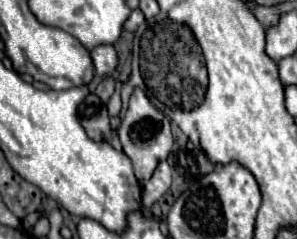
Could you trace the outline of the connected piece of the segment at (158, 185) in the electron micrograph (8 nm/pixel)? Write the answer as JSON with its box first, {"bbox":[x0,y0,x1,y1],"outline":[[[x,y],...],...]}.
{"bbox":[142,162,170,218],"outline":[[[160,162],[158,168],[154,170],[152,178],[142,184],[142,208],[146,208],[152,218],[156,218],[154,212],[152,212],[154,202],[162,194],[166,194],[168,188],[170,188],[170,166],[166,162]]]}

